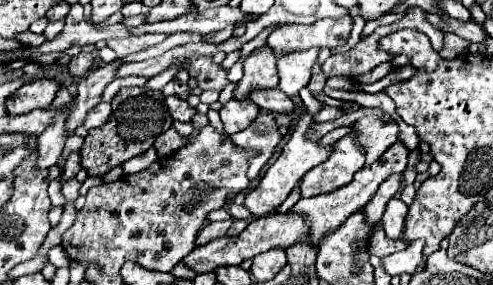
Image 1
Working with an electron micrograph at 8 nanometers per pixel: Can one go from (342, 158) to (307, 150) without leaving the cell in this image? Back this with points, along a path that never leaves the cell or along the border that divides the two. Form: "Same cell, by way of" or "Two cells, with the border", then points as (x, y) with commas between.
Two cells, with the border (299, 184), (303, 175), (308, 170), (330, 158), (333, 154), (333, 145)

